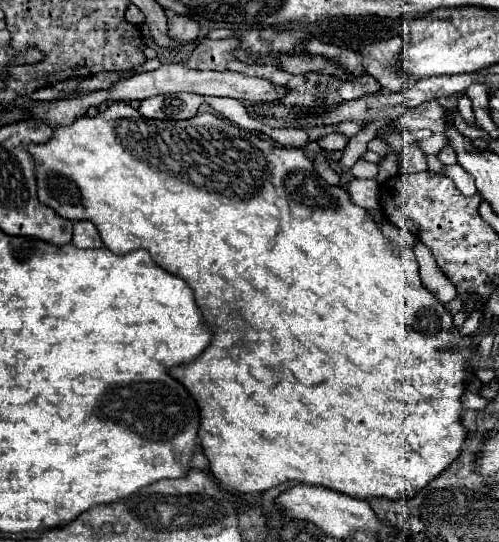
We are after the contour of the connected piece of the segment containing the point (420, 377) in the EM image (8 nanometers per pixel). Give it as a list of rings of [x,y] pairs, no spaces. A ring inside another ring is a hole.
[[[117,102],[109,104],[105,112],[99,112],[95,118],[85,114],[77,118],[73,126],[55,130],[47,144],[33,144],[31,152],[37,162],[41,202],[53,206],[63,218],[91,220],[97,226],[103,244],[113,254],[129,254],[145,248],[157,266],[181,276],[193,288],[195,300],[215,336],[201,358],[195,358],[189,366],[179,366],[173,370],[173,376],[181,380],[193,398],[197,398],[201,408],[199,442],[209,460],[211,474],[223,486],[239,494],[249,494],[265,492],[283,482],[301,482],[337,490],[359,500],[409,500],[457,460],[467,440],[467,428],[461,422],[459,408],[463,408],[461,398],[467,392],[469,380],[475,378],[475,370],[469,366],[471,346],[451,344],[473,344],[473,336],[463,336],[453,326],[453,316],[445,310],[445,304],[435,300],[435,294],[423,286],[417,260],[399,256],[395,244],[381,234],[377,222],[373,222],[361,206],[353,204],[341,186],[329,186],[301,148],[271,146],[267,136],[243,130],[209,112],[189,120],[165,122],[141,118],[133,106]]]

